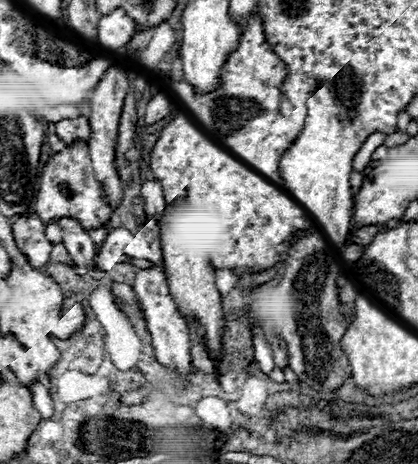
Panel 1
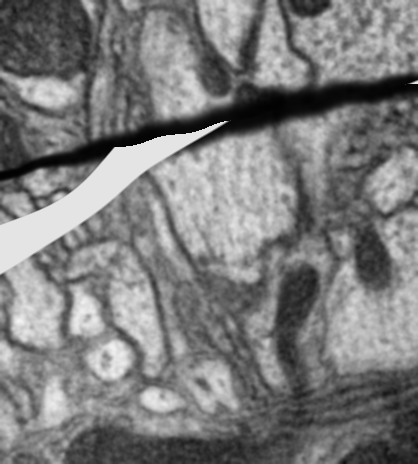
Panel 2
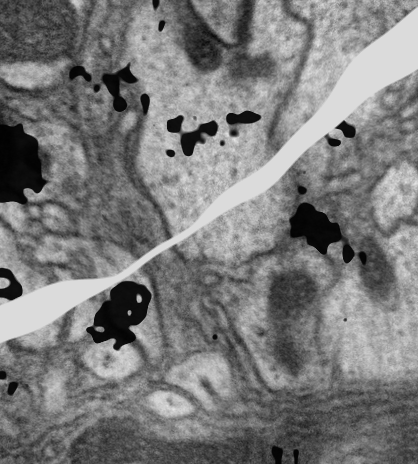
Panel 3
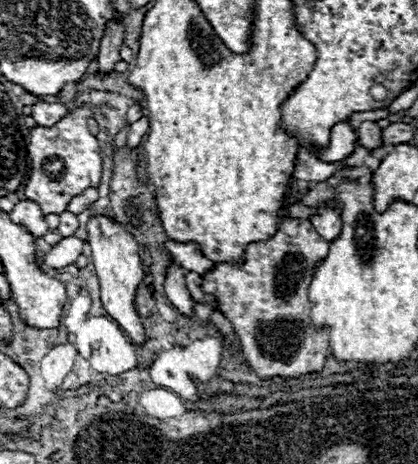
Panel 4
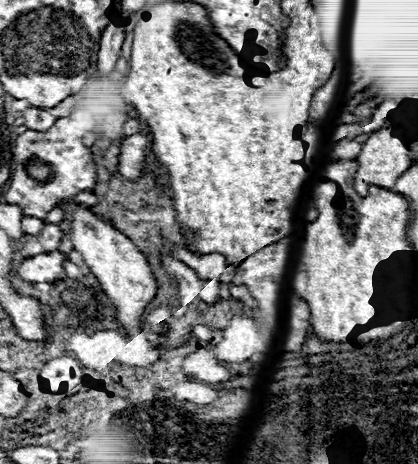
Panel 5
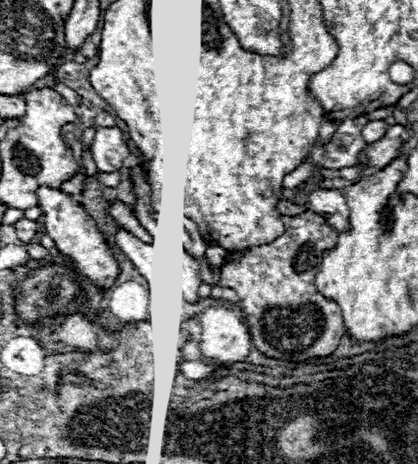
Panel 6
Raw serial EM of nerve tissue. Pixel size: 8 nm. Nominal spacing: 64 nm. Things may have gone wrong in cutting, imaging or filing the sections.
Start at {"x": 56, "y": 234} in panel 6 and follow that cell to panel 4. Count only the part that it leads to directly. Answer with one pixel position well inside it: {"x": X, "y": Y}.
{"x": 117, "y": 260}

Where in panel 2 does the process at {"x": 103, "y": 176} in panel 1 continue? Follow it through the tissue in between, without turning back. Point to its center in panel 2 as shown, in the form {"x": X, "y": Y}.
{"x": 103, "y": 91}

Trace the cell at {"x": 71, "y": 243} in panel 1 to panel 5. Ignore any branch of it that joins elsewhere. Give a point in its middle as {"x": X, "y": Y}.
{"x": 51, "y": 240}

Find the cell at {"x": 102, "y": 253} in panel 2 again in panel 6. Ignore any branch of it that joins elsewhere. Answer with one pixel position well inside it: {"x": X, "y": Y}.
{"x": 7, "y": 257}

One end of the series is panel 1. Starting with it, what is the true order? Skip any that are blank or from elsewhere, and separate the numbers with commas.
1, 2, 3, 4, 5, 6

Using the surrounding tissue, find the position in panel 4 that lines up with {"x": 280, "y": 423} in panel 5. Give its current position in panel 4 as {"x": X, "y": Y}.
{"x": 299, "y": 432}

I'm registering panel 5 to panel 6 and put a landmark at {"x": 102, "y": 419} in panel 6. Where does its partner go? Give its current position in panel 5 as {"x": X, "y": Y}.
{"x": 137, "y": 421}

